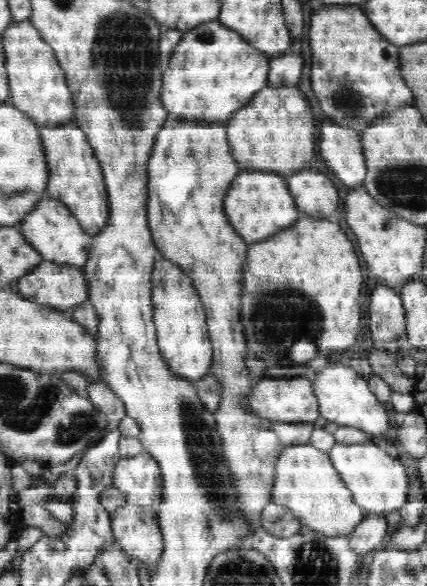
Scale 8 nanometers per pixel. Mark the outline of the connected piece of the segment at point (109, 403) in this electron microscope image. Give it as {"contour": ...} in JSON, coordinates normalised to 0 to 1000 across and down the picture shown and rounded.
{"contour":[[[239,650],[208,655],[199,674],[251,710],[258,735],[274,732],[281,717],[297,710],[290,684]]]}

